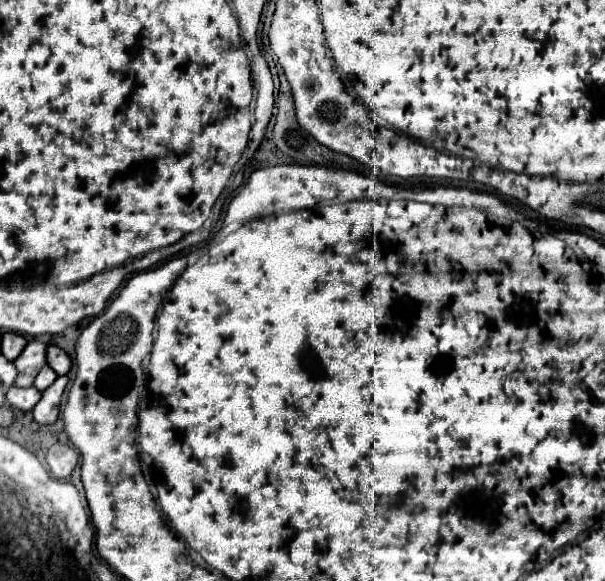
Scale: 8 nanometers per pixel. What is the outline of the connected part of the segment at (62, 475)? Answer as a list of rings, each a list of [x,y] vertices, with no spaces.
[[[56,443],[56,445],[52,445],[48,449],[46,461],[48,461],[50,471],[52,471],[52,475],[56,479],[66,479],[74,471],[74,467],[78,463],[78,453],[68,445]]]

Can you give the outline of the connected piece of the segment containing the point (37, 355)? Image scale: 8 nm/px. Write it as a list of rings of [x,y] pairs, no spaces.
[[[36,339],[30,341],[26,349],[20,353],[20,357],[14,361],[14,365],[18,369],[14,387],[30,387],[40,369],[46,365],[46,343]]]

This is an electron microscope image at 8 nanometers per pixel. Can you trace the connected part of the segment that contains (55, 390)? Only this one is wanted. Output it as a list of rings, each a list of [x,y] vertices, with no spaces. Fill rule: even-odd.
[[[58,377],[46,391],[42,391],[42,399],[38,405],[32,409],[34,419],[42,425],[54,423],[58,419],[58,407],[60,407],[60,397],[64,393],[64,387],[68,383],[68,377]]]

